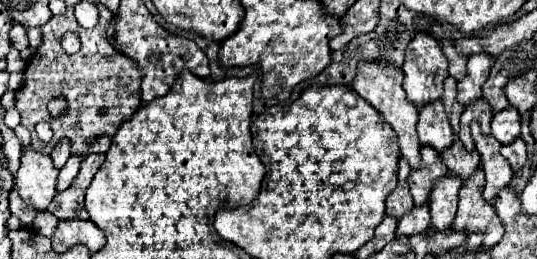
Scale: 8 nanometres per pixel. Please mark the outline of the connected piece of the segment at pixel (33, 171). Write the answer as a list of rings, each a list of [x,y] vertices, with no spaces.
[[[25,150],[21,156],[21,168],[17,172],[17,190],[27,206],[35,212],[45,212],[57,194],[57,174],[51,156]]]

